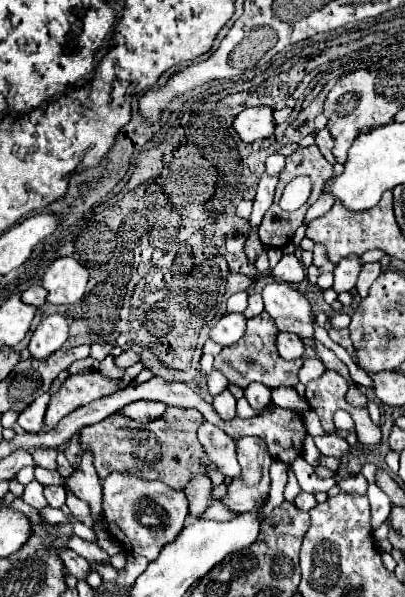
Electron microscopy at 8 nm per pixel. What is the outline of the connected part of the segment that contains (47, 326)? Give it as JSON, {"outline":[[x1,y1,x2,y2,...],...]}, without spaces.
{"outline":[[55,313,55,315,45,317,37,325,37,329,33,331,33,337,29,341,31,357,41,361,41,359,47,359,51,353,59,351,67,339,67,333,69,333,69,327,67,327,67,321,63,315]]}

